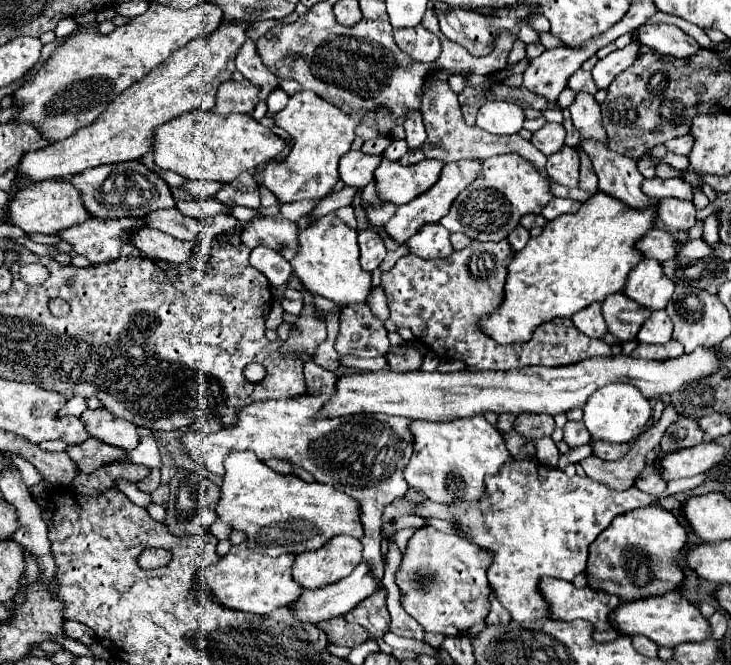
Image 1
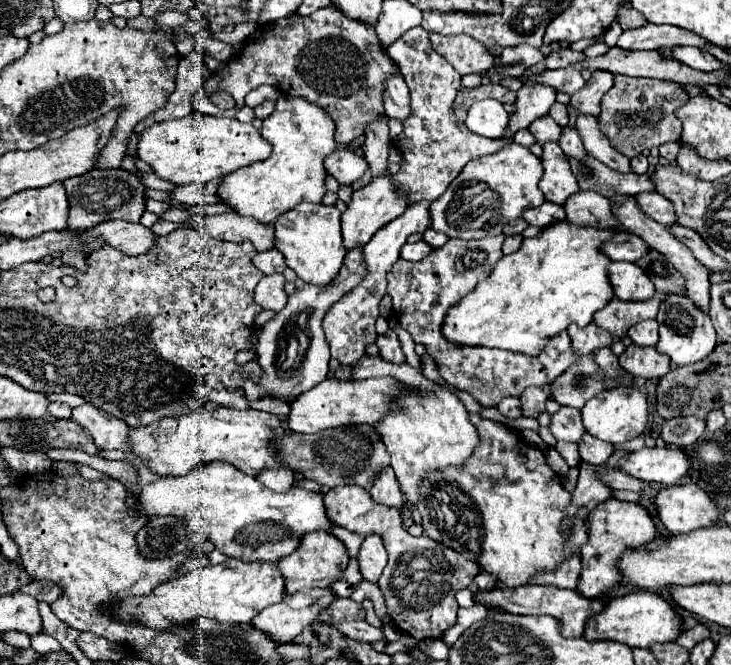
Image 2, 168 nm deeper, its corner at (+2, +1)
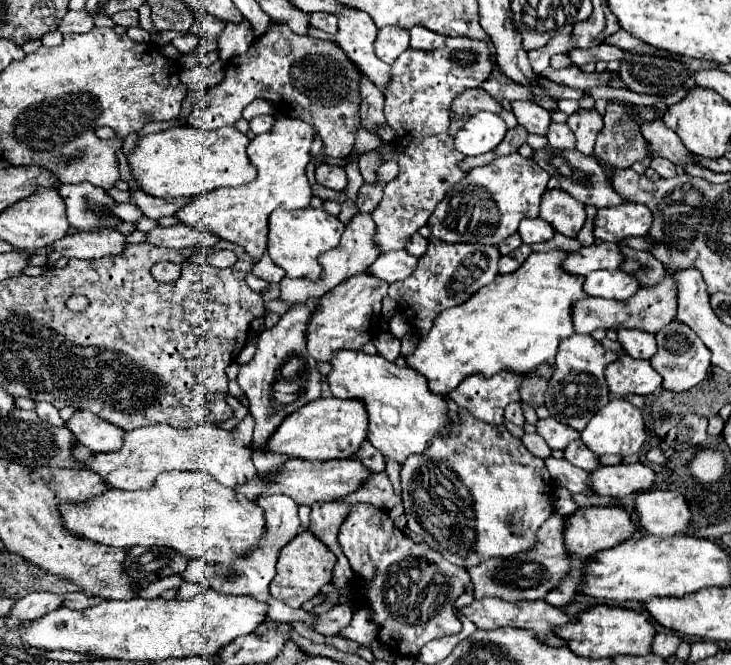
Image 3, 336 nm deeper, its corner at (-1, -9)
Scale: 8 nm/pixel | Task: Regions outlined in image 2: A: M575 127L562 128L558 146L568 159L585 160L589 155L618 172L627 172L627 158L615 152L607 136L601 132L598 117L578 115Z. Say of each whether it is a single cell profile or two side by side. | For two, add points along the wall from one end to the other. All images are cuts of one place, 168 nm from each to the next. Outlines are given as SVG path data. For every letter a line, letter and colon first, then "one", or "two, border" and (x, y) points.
A: two, border (574, 127), (581, 141), (587, 155)

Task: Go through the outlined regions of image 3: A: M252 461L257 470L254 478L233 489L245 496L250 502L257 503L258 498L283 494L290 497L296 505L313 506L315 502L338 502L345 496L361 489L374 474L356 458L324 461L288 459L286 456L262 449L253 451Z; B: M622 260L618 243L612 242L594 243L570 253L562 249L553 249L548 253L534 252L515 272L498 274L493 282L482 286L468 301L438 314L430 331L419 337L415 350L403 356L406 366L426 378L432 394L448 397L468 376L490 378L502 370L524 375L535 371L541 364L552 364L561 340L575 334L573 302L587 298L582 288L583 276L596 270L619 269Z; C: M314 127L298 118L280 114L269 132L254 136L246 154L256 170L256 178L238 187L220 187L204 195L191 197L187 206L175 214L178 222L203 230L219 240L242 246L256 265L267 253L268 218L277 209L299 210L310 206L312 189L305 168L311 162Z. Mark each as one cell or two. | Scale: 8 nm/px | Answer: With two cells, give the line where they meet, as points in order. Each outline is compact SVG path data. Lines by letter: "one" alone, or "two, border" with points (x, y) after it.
A: two, border (288, 459), (272, 473), (257, 473)
B: two, border (568, 252), (560, 262), (560, 266), (569, 273), (582, 276)
C: one

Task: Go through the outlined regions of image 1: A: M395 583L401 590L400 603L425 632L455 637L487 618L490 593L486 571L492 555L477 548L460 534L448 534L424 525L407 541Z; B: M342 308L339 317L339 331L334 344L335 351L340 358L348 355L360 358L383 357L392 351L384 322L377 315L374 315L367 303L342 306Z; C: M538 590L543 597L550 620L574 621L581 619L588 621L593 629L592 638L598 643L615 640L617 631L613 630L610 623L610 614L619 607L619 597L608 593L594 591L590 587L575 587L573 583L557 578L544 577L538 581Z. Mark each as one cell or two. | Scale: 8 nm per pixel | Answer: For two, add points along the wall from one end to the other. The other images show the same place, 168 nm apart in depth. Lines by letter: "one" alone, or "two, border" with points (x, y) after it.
A: one
B: one
C: one

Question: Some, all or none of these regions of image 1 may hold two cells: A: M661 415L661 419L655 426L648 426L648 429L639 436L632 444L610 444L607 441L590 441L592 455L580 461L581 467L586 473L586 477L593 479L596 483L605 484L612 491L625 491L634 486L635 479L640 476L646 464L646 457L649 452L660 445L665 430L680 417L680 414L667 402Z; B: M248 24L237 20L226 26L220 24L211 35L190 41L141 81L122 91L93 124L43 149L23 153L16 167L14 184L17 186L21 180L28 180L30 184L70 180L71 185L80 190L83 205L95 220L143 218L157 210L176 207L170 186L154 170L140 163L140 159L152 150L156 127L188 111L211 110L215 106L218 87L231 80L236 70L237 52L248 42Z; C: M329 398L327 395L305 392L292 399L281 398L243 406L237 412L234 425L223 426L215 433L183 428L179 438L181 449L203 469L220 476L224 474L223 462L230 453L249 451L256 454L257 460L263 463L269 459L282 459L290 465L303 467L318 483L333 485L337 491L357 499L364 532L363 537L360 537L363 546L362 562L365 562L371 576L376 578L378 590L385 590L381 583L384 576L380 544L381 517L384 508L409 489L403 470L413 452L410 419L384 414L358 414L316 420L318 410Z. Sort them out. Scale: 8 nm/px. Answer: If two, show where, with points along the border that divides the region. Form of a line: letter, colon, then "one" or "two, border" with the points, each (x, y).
A: two, border (630, 444), (628, 450), (616, 460), (604, 460), (592, 455)
B: two, border (139, 160), (121, 161), (89, 167), (83, 172), (77, 173), (70, 180)
C: one

